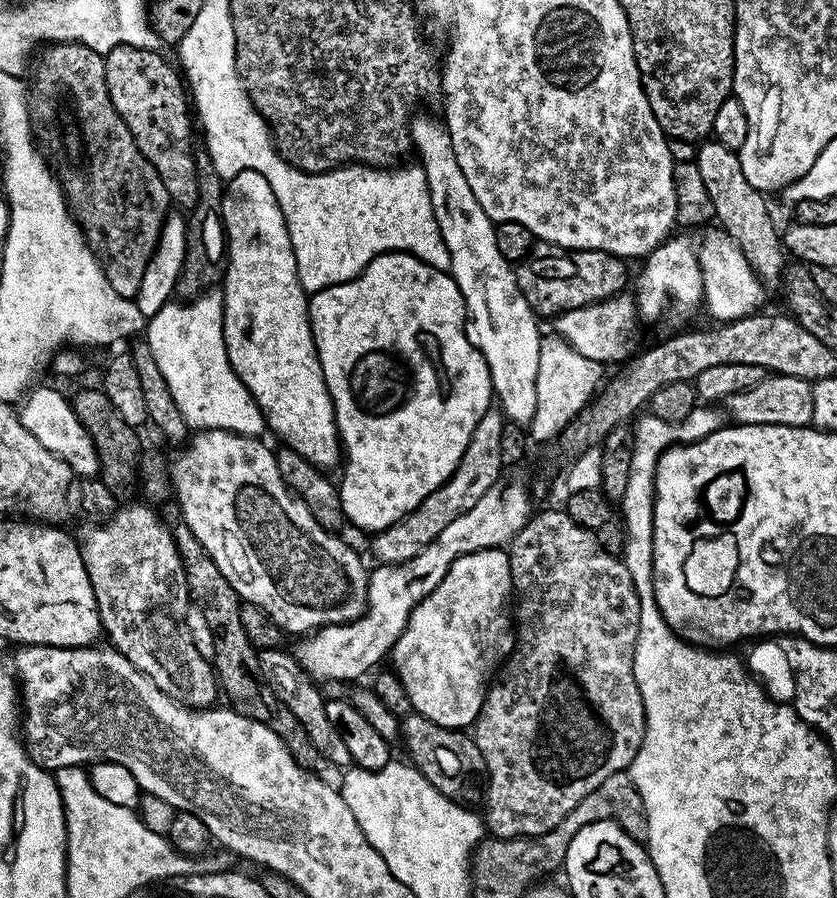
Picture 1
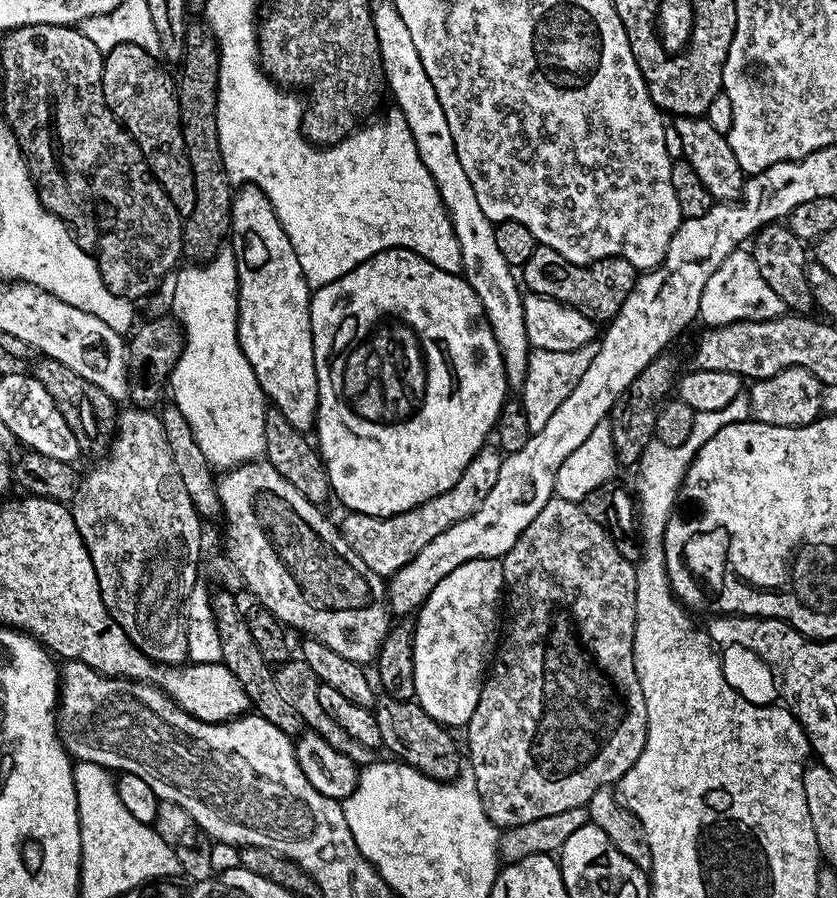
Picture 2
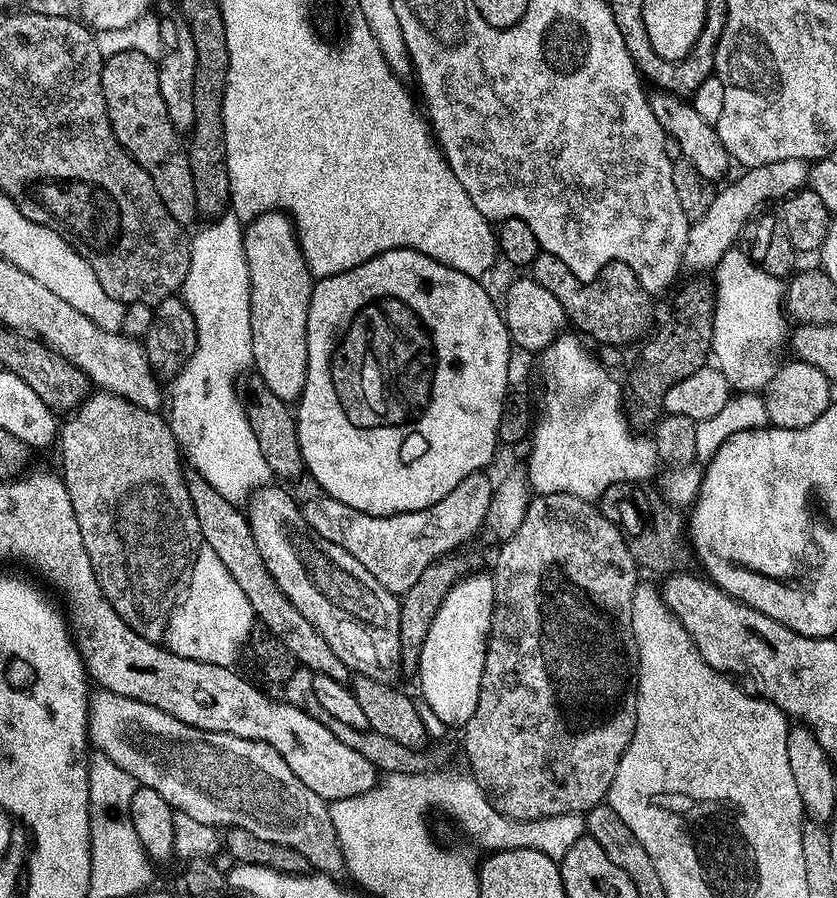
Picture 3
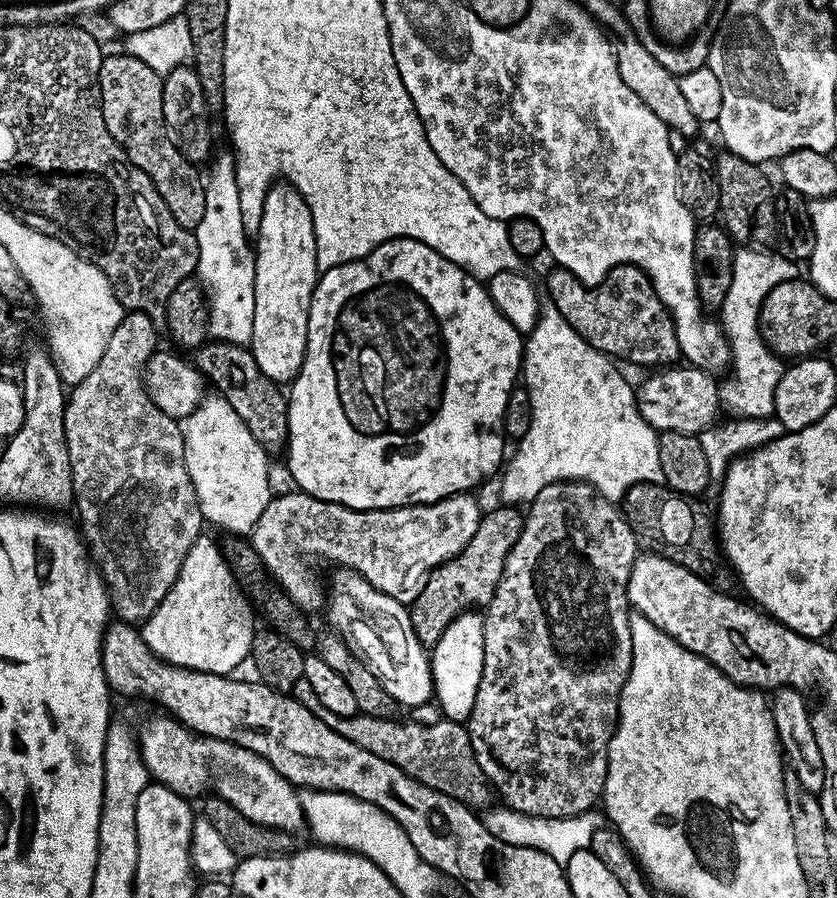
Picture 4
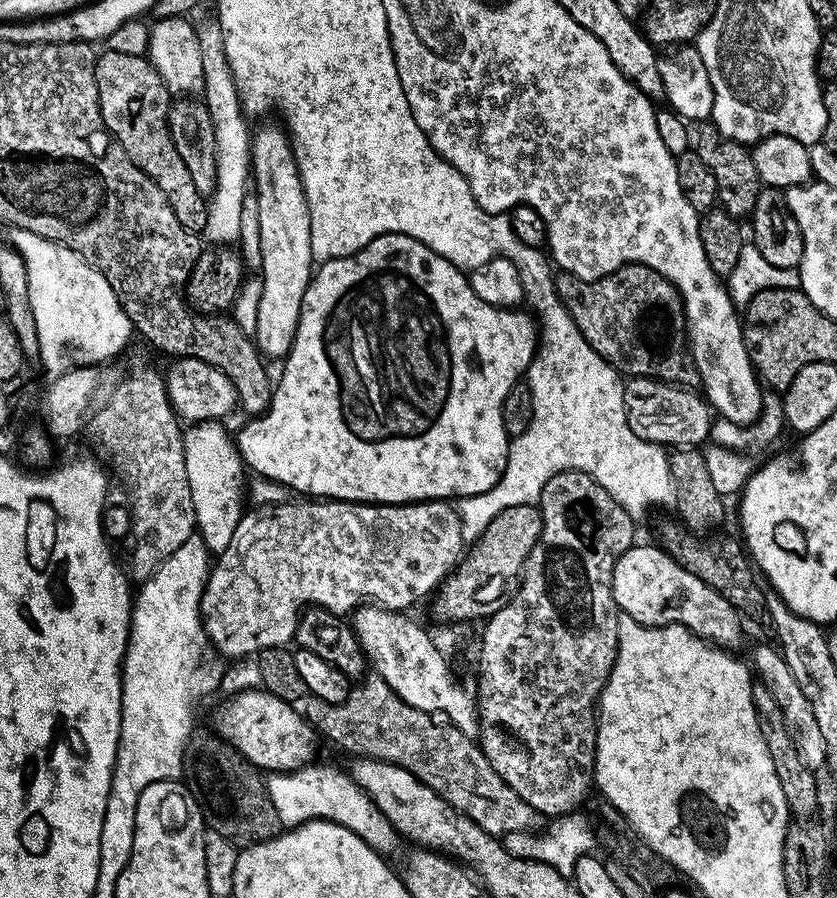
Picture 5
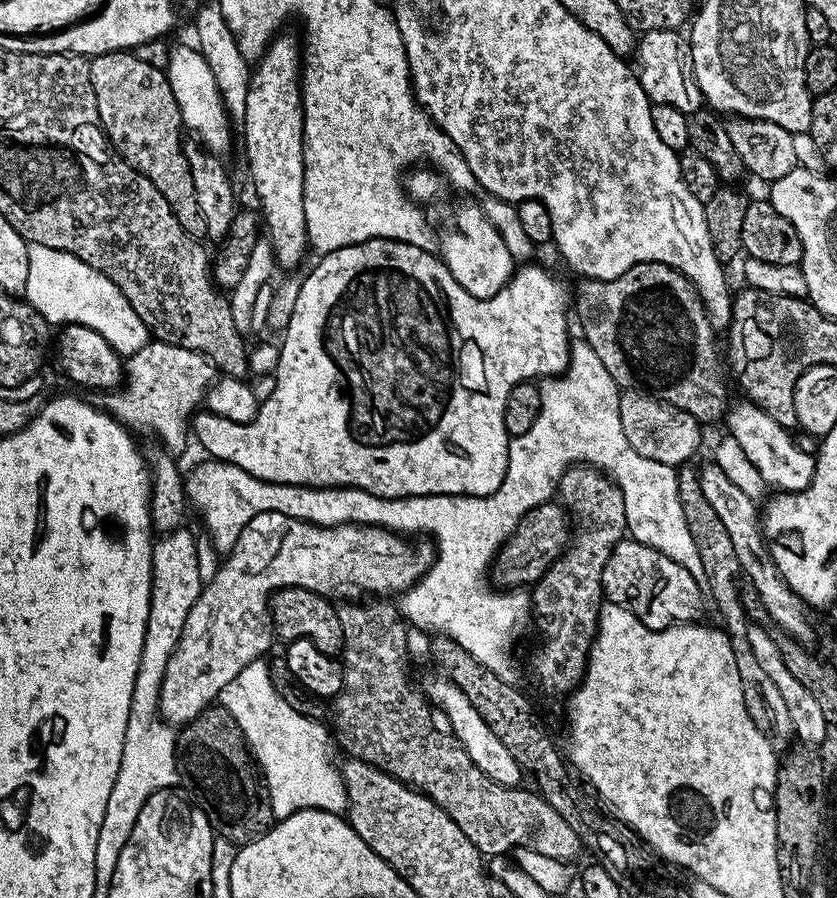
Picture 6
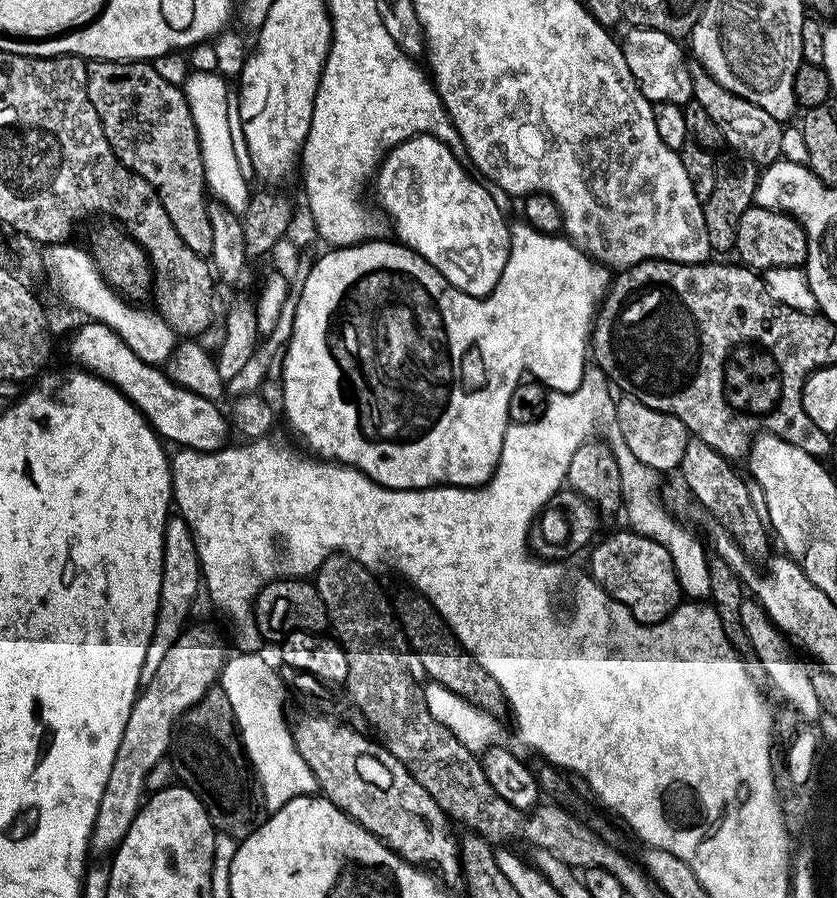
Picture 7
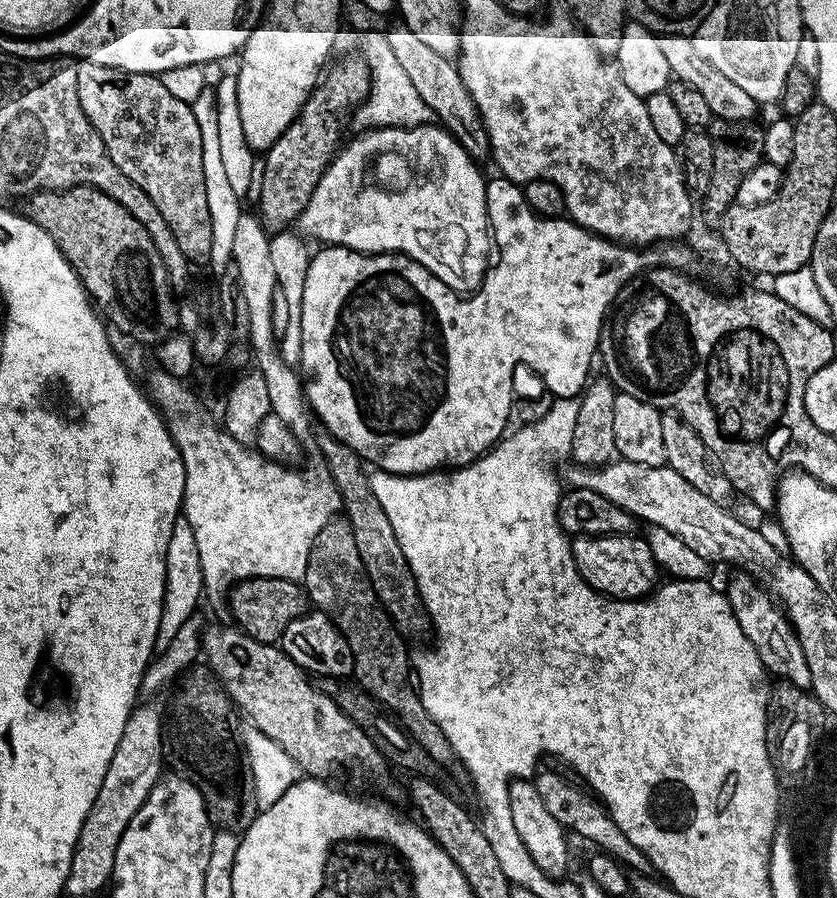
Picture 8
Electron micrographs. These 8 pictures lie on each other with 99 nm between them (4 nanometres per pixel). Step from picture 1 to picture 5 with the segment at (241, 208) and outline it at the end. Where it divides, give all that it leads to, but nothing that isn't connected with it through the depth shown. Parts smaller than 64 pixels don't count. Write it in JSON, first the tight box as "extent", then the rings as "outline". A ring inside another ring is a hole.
{"extent":[250,127,314,358],"outline":[[[257,127],[255,129],[252,138],[252,167],[250,169],[250,176],[254,181],[254,200],[256,196],[256,224],[260,227],[260,272],[258,272],[258,278],[262,282],[262,298],[258,298],[258,326],[254,333],[254,339],[256,347],[260,349],[265,357],[277,356],[277,358],[283,358],[292,349],[294,334],[298,330],[304,295],[308,289],[308,283],[311,282],[314,275],[314,261],[312,259],[312,205],[304,193],[304,187],[300,181],[300,171],[296,165],[296,156],[292,152],[292,142],[283,127],[260,129]]]}

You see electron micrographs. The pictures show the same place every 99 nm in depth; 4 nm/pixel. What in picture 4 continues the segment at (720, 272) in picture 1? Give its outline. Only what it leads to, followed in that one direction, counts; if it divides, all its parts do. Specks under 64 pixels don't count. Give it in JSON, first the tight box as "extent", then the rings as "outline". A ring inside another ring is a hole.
{"extent":[718,246,797,418],"outline":[[[744,246],[734,258],[734,274],[730,278],[730,290],[726,290],[718,309],[718,323],[732,351],[730,373],[736,380],[720,384],[720,399],[723,407],[733,408],[737,417],[768,418],[774,413],[774,390],[782,378],[786,364],[775,352],[766,350],[760,337],[760,311],[762,302],[778,282],[797,279],[797,261],[787,260],[772,250],[761,250],[756,246]]]}

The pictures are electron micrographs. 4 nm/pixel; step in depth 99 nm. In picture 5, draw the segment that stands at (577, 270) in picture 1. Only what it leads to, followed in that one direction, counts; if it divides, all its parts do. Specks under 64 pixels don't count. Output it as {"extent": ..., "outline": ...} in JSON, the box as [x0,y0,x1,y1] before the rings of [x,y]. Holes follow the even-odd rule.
{"extent":[562,264,697,386],"outline":[[[624,264],[616,272],[595,282],[575,278],[563,285],[562,299],[566,310],[574,318],[582,338],[616,367],[616,371],[628,378],[646,376],[649,380],[661,380],[667,384],[692,386],[697,383],[696,367],[690,355],[688,343],[688,319],[684,316],[684,303],[680,292],[658,270],[645,264]]]}

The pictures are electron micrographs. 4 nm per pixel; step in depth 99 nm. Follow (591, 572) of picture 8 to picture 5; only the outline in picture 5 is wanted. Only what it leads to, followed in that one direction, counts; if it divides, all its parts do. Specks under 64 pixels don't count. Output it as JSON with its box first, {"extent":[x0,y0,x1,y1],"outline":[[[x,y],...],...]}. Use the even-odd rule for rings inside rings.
{"extent":[612,543,744,650],"outline":[[[637,543],[616,559],[612,589],[614,602],[623,615],[648,628],[665,628],[667,624],[681,624],[696,636],[701,636],[725,650],[736,650],[744,636],[742,617],[722,594],[718,594],[702,578],[690,574],[663,547],[651,548]]]}

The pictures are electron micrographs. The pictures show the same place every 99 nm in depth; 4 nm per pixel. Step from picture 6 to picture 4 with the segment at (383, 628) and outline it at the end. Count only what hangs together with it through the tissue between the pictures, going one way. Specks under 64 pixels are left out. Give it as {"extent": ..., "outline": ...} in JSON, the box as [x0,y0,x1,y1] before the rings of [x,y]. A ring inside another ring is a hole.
{"extent":[295,679,494,810],"outline":[[[304,679],[295,686],[295,698],[310,714],[314,714],[330,730],[342,734],[354,746],[362,746],[362,750],[370,750],[370,754],[378,754],[378,758],[386,758],[386,762],[394,762],[410,778],[419,784],[430,786],[458,802],[467,804],[473,810],[484,810],[493,803],[494,789],[489,784],[482,766],[478,766],[478,758],[474,758],[472,743],[468,737],[468,729],[463,723],[440,718],[437,724],[407,724],[404,720],[392,720],[388,716],[339,716],[330,714],[318,698],[310,690]]]}

